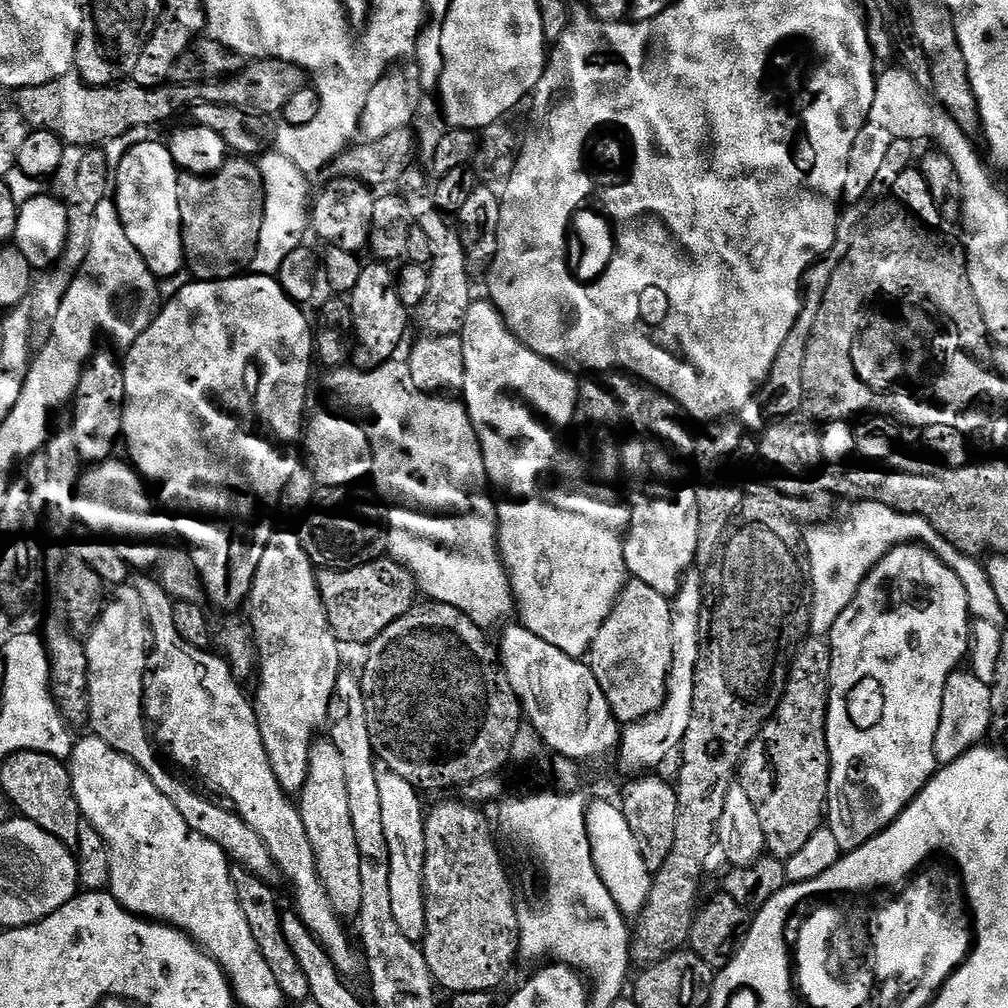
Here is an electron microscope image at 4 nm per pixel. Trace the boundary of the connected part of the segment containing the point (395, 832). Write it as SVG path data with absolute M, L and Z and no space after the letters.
M387 770L378 771L378 794L382 801L382 830L386 830L386 846L390 846L390 903L392 909L394 909L394 919L398 921L398 930L402 930L402 934L406 934L406 938L410 938L410 942L420 944L426 934L426 898L424 897L424 863L426 862L426 830L424 829L424 821L426 819L426 808L420 805L422 796L414 785L406 782L406 778L398 778L398 774Z

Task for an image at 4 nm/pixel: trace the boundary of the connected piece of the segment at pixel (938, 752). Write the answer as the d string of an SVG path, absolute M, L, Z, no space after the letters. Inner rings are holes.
M957 670L950 674L942 694L942 714L938 718L938 734L934 734L934 754L937 765L953 764L977 747L992 730L992 685L972 672Z

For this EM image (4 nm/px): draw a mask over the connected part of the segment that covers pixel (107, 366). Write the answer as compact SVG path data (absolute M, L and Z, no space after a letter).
M97 351L92 359L85 364L84 373L80 375L80 381L76 387L74 400L76 409L73 410L72 421L70 421L72 433L78 442L80 459L92 466L109 459L115 453L112 451L116 448L116 440L118 444L124 431L122 426L122 418L124 417L124 370L118 363L118 356L116 360L115 354L117 355L117 353L112 352Z

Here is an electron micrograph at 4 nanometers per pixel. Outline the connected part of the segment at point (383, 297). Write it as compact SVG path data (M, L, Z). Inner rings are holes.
M370 262L364 264L358 286L350 294L353 318L354 347L351 349L351 363L361 372L369 372L388 363L397 355L404 331L410 324L410 312L405 308L402 298L398 298L396 272L387 263Z

